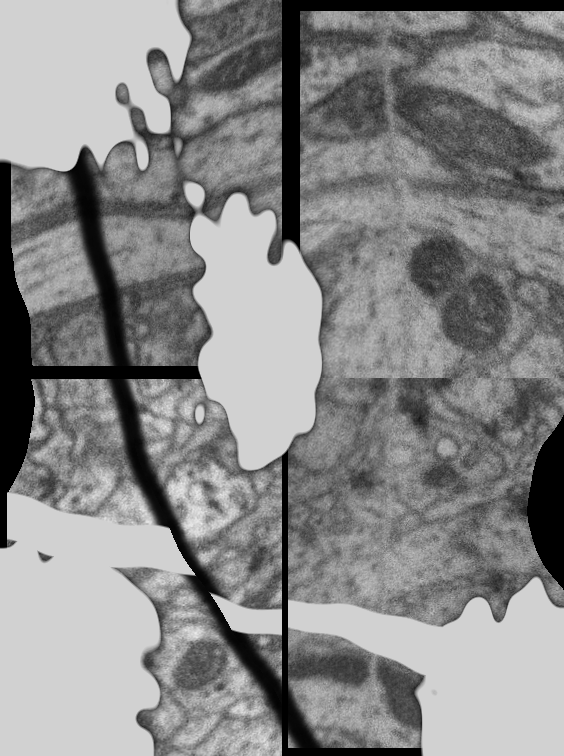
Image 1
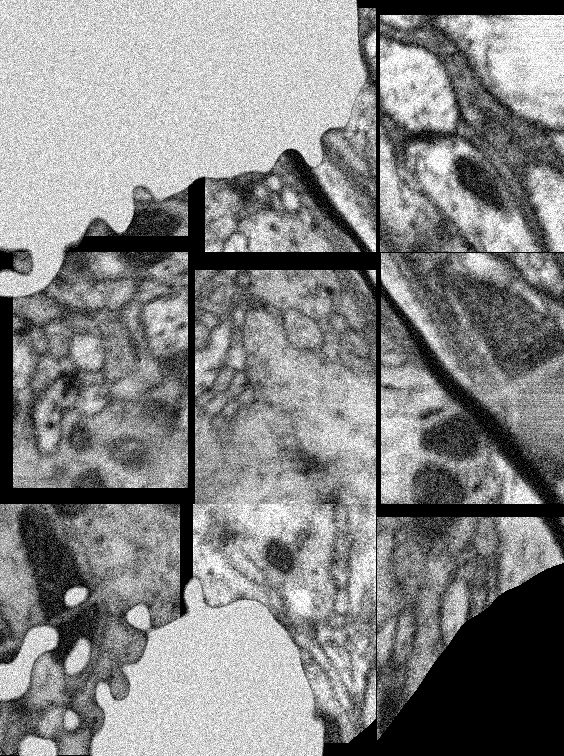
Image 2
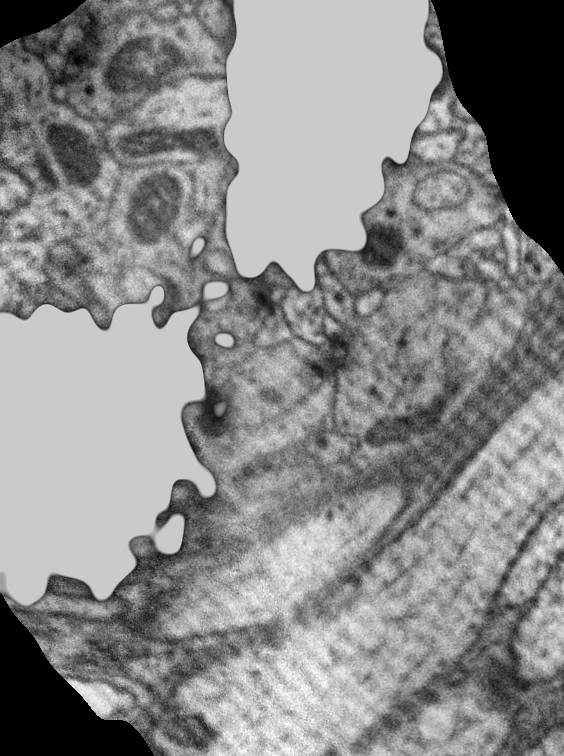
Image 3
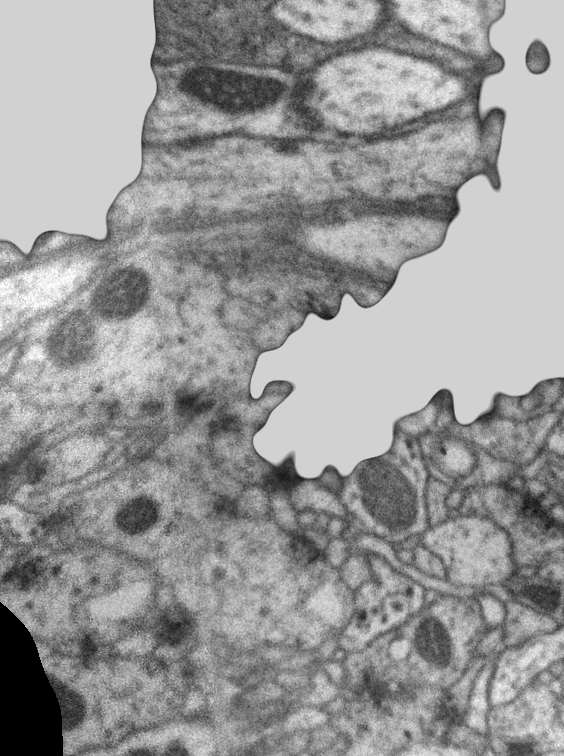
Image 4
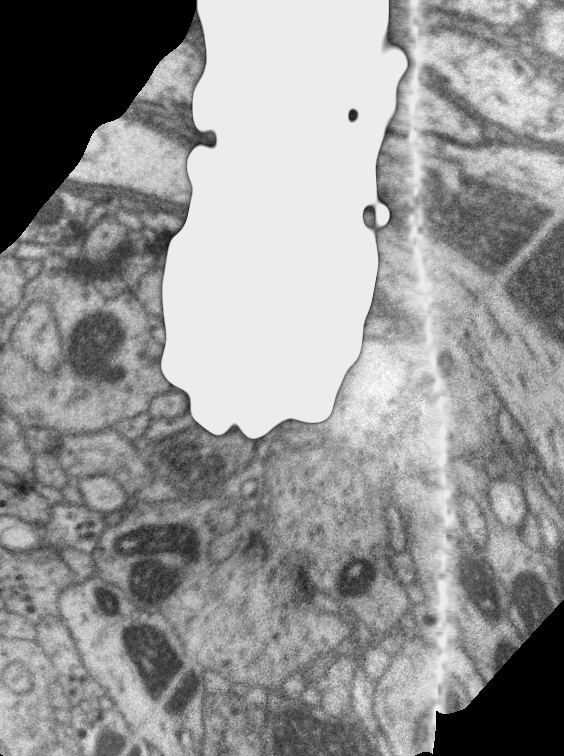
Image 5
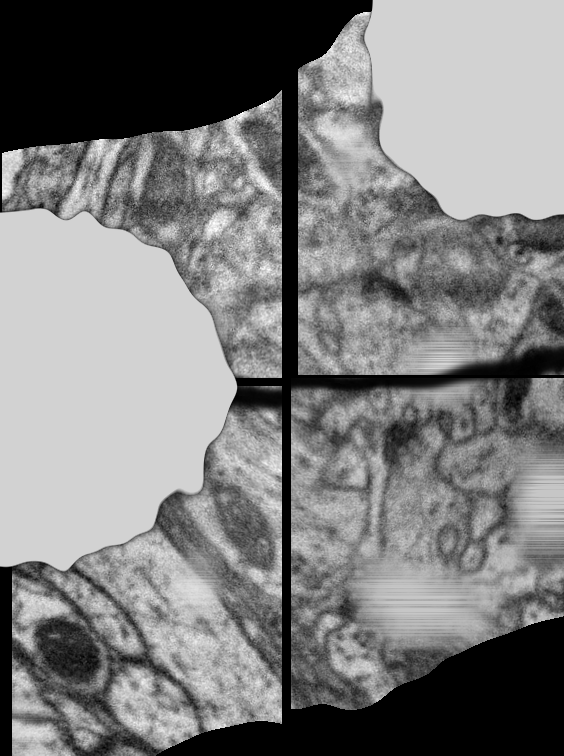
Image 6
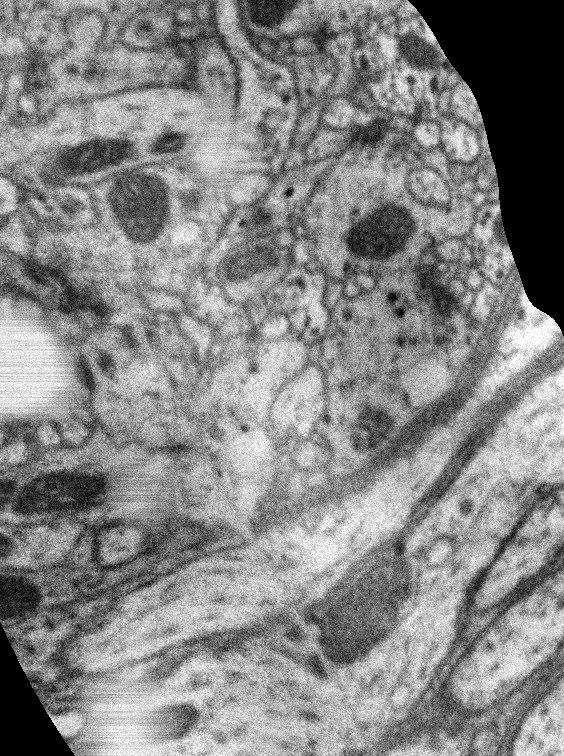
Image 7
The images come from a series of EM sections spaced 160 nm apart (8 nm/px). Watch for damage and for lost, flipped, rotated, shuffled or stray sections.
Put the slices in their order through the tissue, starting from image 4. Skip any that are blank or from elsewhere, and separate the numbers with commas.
4, 1, 2, 5, 7, 3, 6

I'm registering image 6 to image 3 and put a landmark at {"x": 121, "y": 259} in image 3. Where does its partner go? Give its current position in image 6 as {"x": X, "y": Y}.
{"x": 433, "y": 243}

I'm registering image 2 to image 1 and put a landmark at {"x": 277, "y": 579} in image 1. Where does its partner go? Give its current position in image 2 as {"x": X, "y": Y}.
{"x": 114, "y": 453}

